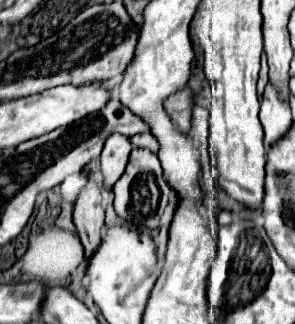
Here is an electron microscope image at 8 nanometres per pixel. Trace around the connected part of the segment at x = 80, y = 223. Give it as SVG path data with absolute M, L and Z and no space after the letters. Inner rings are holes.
M90 175L90 181L82 187L78 193L78 199L74 203L74 225L78 229L78 237L82 239L82 245L86 249L86 257L92 255L92 251L100 245L100 231L104 227L104 207L102 207L102 191L100 181L94 181Z

